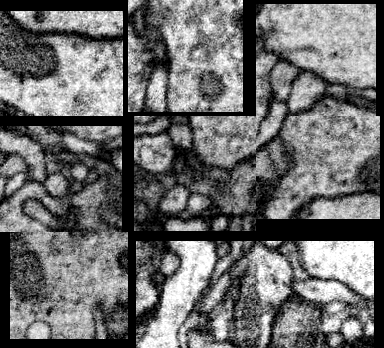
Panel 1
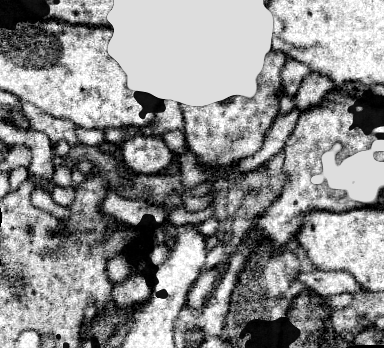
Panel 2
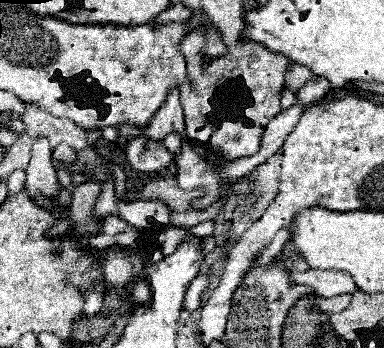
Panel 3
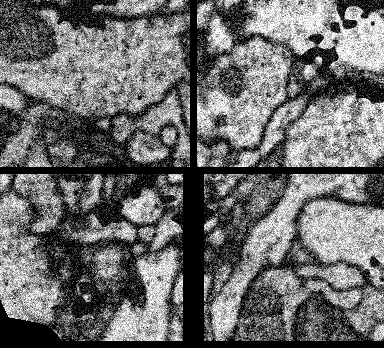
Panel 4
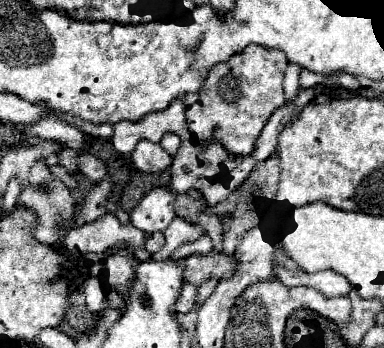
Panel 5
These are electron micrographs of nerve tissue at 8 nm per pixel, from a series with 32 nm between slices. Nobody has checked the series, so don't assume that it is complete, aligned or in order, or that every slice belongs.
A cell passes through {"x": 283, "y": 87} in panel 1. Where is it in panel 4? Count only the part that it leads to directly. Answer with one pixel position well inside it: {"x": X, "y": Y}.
{"x": 307, "y": 70}

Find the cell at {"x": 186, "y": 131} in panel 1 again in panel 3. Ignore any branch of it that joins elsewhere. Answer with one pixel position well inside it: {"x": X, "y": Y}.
{"x": 172, "y": 142}

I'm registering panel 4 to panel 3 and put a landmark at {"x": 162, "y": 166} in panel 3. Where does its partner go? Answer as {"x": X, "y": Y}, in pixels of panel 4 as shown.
{"x": 160, "y": 159}

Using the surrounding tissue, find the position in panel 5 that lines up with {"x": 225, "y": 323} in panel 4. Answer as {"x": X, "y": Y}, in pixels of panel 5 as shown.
{"x": 213, "y": 330}

